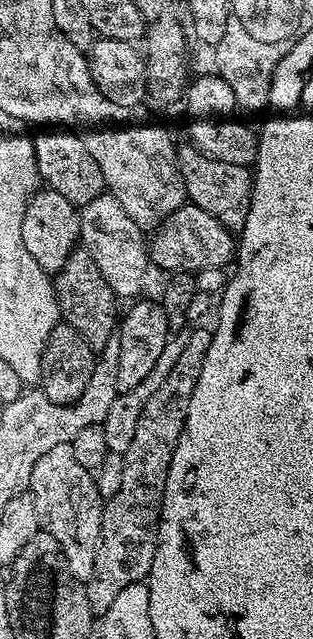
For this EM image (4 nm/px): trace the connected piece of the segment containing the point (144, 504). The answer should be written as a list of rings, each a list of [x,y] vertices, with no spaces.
[[[207,327],[198,328],[190,337],[185,337],[180,358],[176,358],[172,370],[168,370],[168,378],[152,390],[152,398],[148,398],[144,410],[140,410],[132,446],[128,446],[122,457],[120,490],[108,497],[102,506],[102,537],[96,550],[96,566],[92,578],[84,584],[88,606],[95,617],[101,618],[106,613],[124,586],[145,581],[150,575],[150,567],[156,558],[158,526],[162,523],[162,503],[172,454],[186,421],[192,390],[196,390],[202,363],[208,354],[211,335],[211,329]]]

